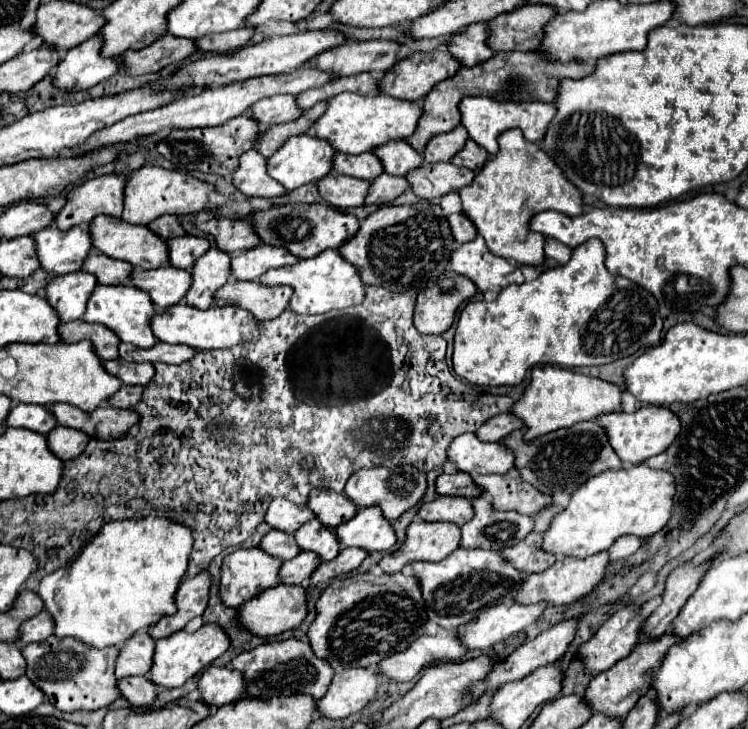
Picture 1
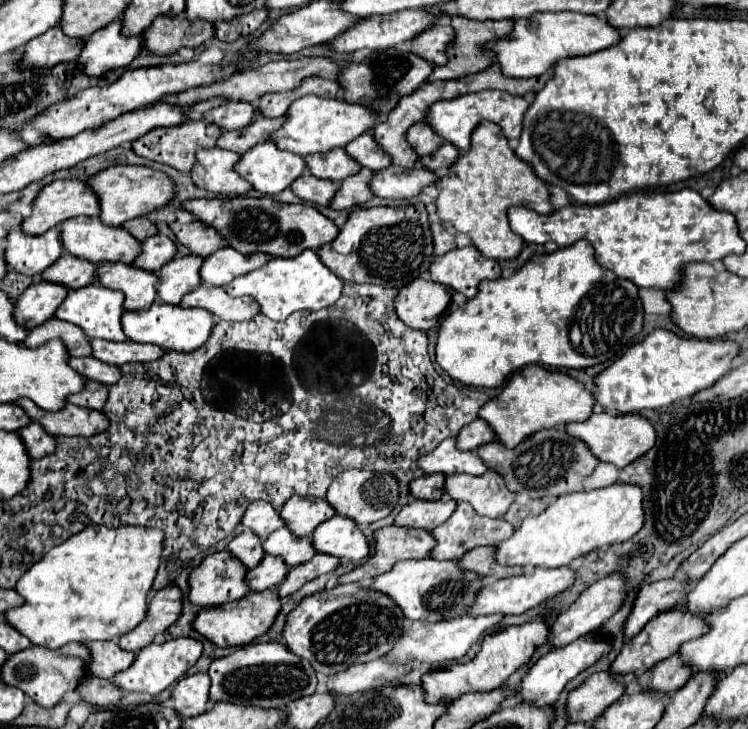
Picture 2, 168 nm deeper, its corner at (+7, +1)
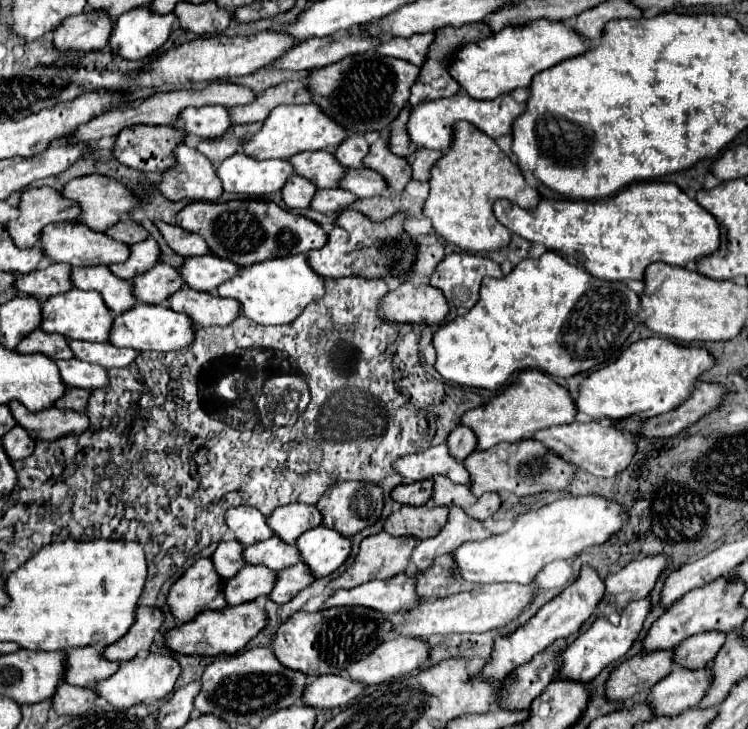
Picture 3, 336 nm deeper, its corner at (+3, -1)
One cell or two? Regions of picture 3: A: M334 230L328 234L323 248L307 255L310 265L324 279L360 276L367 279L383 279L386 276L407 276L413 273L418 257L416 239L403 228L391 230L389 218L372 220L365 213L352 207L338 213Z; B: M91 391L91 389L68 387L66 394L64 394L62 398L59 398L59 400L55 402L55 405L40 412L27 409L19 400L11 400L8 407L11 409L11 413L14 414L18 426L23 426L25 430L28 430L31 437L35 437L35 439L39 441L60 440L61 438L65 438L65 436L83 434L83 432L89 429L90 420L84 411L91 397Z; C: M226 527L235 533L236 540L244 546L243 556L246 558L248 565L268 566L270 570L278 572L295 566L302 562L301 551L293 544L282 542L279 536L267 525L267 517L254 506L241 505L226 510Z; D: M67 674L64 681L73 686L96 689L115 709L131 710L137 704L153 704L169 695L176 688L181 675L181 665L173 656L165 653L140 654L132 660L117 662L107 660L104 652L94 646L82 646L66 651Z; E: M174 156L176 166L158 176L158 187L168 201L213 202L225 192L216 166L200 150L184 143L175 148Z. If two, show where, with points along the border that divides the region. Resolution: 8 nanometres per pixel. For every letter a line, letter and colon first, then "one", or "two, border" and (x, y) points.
A: one
B: two, border (53, 405), (68, 409), (83, 412)
C: two, border (274, 535), (259, 541), (244, 547)
D: two, border (120, 663), (114, 672), (103, 679), (96, 688)
E: one

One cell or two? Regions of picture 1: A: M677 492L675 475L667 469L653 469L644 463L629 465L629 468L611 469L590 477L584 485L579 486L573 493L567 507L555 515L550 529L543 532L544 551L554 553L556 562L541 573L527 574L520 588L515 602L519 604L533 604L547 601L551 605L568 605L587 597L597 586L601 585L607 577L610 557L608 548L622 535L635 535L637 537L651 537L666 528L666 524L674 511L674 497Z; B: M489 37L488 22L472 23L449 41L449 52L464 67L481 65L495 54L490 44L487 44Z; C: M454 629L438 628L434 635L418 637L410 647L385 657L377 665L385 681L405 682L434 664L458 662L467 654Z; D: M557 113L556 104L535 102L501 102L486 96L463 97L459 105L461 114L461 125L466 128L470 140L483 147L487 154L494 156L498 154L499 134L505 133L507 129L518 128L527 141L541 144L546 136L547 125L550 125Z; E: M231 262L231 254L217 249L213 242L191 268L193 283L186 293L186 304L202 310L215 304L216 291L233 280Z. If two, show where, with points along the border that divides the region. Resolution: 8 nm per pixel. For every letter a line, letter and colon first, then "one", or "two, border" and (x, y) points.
A: two, border (606, 550), (604, 549), (580, 558), (568, 555), (556, 556)
B: one
C: one
D: one
E: one

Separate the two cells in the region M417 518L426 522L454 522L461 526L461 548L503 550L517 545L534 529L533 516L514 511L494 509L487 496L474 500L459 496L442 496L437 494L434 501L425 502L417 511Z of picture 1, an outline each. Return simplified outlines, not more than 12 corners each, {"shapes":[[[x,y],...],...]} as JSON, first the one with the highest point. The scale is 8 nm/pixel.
{"shapes":[[[437,494],[417,518],[465,525],[474,517],[471,499]],[[471,500],[461,548],[503,550],[534,529],[533,516]]]}

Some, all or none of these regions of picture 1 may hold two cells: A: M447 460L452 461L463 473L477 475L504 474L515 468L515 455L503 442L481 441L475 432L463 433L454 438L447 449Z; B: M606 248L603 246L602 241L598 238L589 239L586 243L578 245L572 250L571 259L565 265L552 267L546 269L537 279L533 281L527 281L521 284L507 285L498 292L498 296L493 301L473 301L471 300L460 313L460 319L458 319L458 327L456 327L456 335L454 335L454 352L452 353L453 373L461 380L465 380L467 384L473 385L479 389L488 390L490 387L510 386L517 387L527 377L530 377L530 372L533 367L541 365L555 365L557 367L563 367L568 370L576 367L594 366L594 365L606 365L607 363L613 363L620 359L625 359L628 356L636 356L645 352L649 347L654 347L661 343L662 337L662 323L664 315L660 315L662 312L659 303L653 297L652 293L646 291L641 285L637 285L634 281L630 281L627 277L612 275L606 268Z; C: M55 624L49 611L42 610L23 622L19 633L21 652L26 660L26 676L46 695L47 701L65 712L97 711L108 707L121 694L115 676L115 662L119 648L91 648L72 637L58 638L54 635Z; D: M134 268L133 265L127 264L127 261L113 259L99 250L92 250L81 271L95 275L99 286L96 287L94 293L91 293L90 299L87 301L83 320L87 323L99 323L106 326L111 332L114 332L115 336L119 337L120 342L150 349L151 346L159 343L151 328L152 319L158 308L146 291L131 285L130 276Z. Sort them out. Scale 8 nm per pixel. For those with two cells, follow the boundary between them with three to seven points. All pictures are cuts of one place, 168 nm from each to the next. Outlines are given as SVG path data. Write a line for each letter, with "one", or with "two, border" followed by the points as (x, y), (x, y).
A: one
B: one
C: two, border (53, 635), (48, 636), (44, 640), (37, 640), (22, 645)
D: two, border (130, 284), (114, 284), (99, 285)

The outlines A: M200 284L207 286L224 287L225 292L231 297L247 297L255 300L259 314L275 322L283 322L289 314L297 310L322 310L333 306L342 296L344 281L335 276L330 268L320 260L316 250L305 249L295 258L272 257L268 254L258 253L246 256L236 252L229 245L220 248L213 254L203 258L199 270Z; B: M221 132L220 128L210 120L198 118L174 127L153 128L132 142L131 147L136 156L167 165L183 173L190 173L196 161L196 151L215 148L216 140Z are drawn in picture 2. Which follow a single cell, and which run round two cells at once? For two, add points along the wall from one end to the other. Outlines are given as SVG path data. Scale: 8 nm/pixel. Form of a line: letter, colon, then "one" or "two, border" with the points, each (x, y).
A: two, border (272, 258), (261, 266), (243, 275), (238, 275), (223, 286)
B: one

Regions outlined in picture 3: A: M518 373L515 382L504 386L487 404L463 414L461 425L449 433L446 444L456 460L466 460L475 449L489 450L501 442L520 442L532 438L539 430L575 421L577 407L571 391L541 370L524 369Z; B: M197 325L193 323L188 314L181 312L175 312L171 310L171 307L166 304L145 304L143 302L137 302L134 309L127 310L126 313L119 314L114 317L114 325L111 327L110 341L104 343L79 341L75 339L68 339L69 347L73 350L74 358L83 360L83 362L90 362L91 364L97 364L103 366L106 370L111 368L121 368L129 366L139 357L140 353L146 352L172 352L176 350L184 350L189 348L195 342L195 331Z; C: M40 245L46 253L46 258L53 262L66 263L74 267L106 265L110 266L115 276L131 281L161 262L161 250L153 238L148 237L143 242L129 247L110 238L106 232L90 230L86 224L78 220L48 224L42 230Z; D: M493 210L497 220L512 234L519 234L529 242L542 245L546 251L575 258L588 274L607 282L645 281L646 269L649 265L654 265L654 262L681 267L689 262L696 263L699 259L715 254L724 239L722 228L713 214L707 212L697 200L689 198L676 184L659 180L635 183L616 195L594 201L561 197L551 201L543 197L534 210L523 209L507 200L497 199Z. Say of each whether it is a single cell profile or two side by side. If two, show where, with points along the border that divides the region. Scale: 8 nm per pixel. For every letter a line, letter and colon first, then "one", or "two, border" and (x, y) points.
A: two, border (461, 425), (464, 424), (476, 436), (477, 448)
B: two, border (109, 342), (119, 347), (131, 347), (140, 352)
C: two, border (130, 247), (127, 259), (110, 266)
D: one

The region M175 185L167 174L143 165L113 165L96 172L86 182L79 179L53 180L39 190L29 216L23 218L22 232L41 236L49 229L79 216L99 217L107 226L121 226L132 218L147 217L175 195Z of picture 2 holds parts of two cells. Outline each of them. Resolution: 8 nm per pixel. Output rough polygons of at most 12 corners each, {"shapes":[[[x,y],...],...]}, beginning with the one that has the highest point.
{"shapes":[[[113,165],[86,180],[99,219],[121,226],[175,195],[167,174]],[[73,178],[43,186],[19,227],[41,236],[71,218],[98,217],[98,195]]]}

